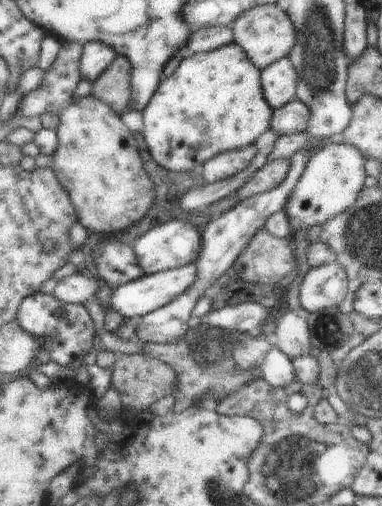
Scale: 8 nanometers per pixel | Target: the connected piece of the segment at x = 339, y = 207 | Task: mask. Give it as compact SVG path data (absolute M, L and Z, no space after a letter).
M335 139L323 147L314 157L309 159L308 168L302 173L290 198L289 212L294 230L310 230L316 224L325 225L339 214L348 210L357 201L364 187L366 171L364 170L365 158L357 146L350 146Z

